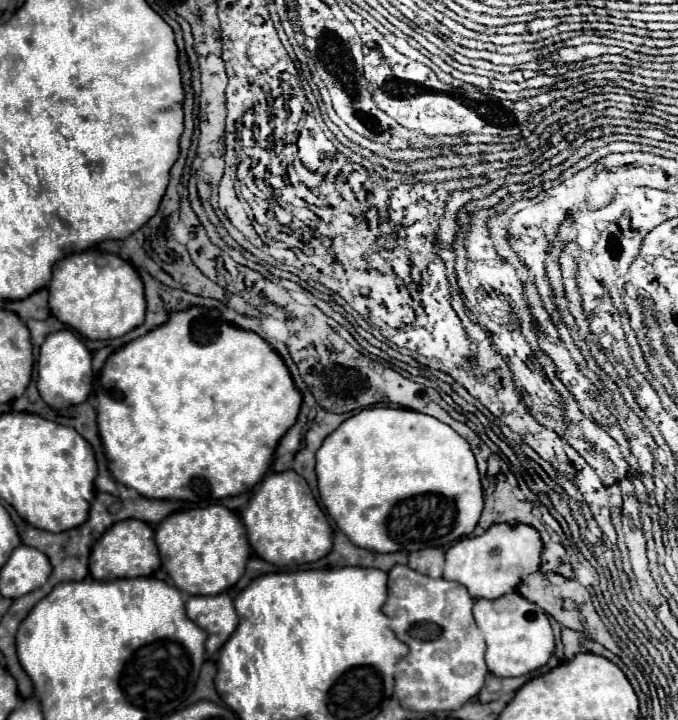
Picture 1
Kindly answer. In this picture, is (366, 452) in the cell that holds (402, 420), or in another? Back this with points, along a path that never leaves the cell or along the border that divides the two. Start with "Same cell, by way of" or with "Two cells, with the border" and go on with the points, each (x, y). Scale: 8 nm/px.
Same cell, by way of (391, 446)

